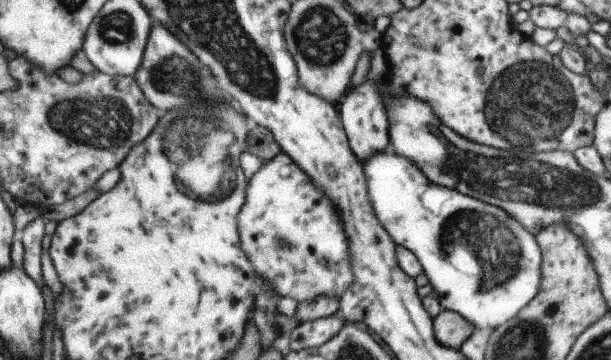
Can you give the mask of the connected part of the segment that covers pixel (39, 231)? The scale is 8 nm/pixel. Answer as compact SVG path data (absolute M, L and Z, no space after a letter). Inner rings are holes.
M40 217L32 224L29 224L24 231L22 244L24 246L24 270L39 285L43 284L43 272L41 272L41 239L45 236L46 222Z

